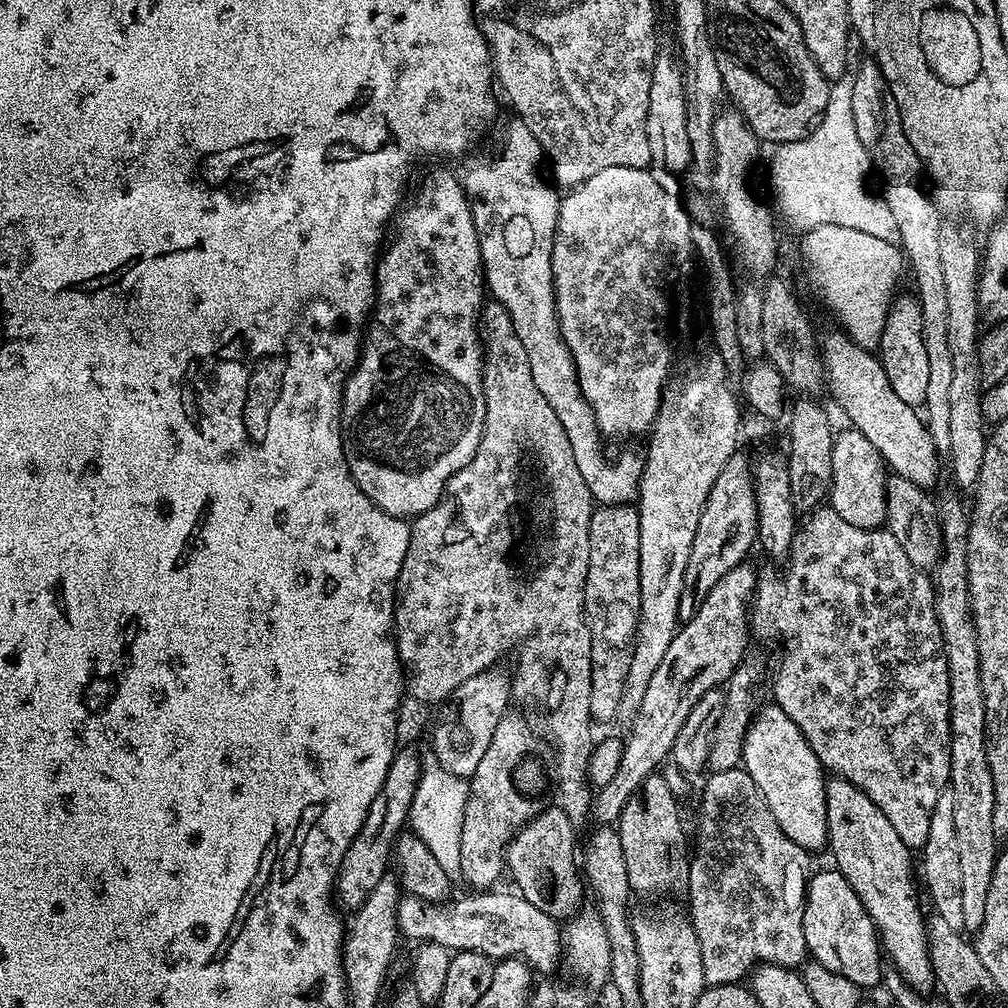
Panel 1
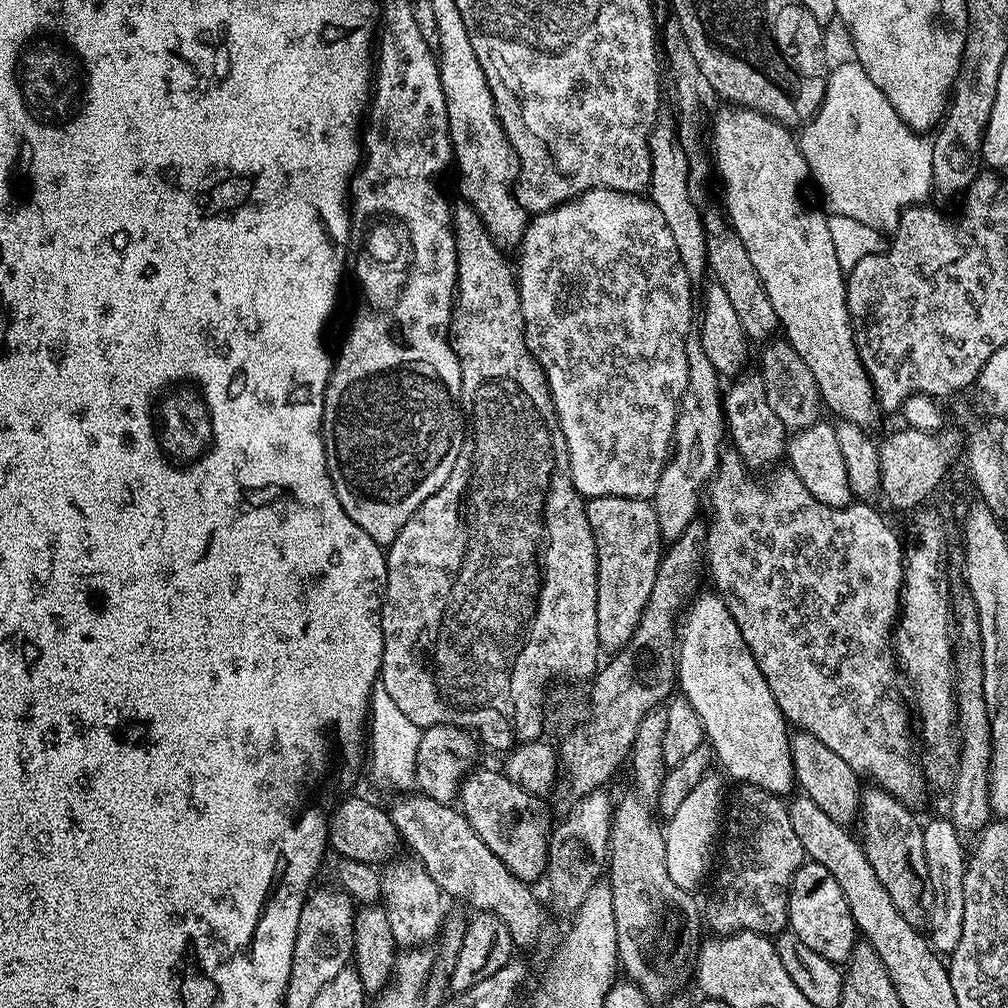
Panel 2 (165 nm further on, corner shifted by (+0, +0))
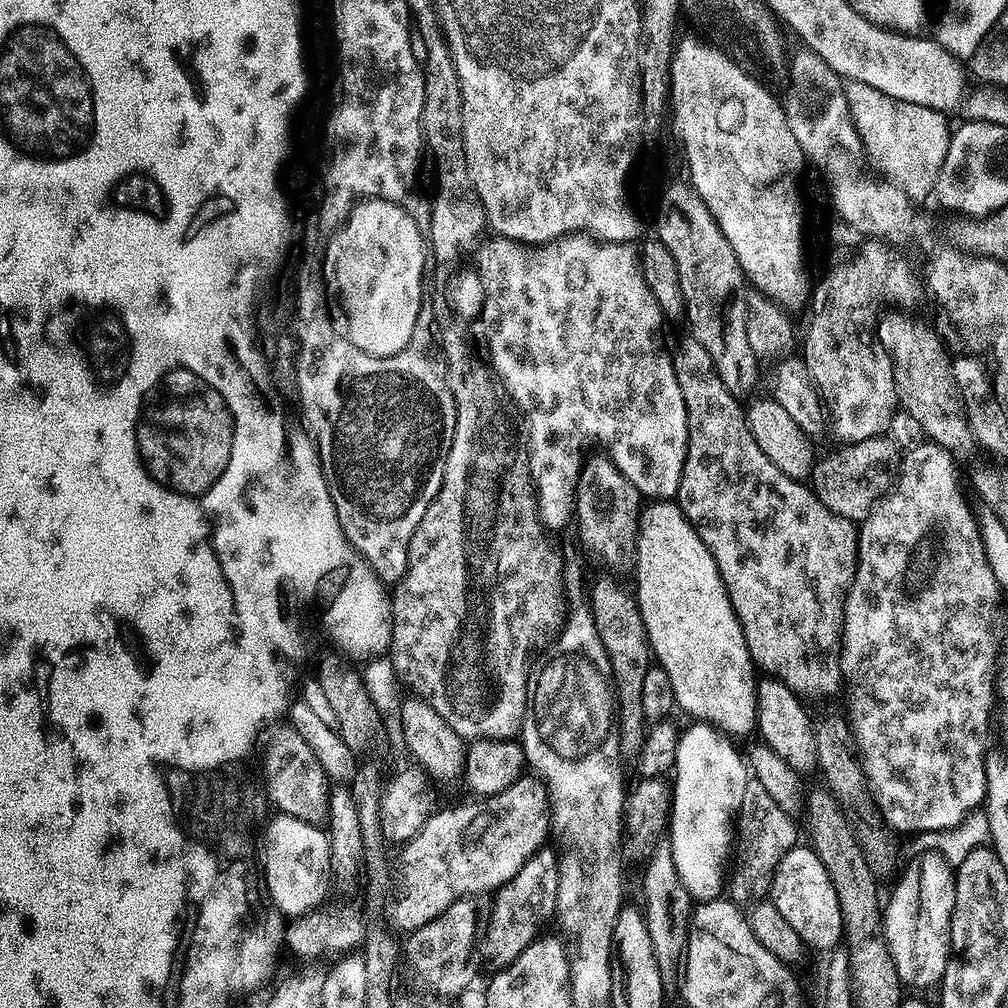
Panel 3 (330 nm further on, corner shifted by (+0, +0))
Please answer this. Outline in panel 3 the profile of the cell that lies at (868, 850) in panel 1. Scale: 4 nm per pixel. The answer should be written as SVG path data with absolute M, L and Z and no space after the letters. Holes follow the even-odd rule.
M763 677L757 681L756 685L756 730L760 732L761 741L768 744L776 754L786 759L786 762L791 766L794 771L801 774L807 774L808 771L817 767L817 754L815 752L815 738L814 729L811 718L808 718L808 714L805 708L802 706L803 701L792 692L780 680L775 677Z

